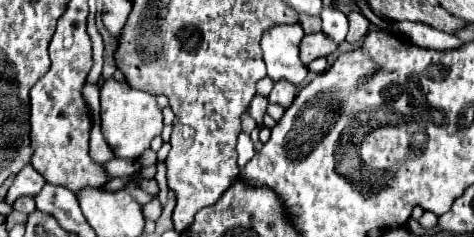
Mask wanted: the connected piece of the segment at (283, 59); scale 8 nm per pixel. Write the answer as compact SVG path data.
M276 24L262 36L262 52L268 68L268 76L272 80L290 80L292 84L300 84L308 68L298 58L298 44L304 36L302 26L296 24Z

